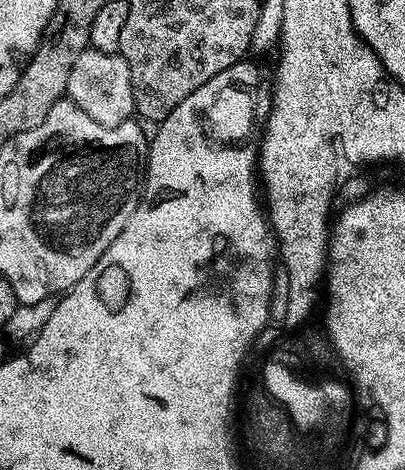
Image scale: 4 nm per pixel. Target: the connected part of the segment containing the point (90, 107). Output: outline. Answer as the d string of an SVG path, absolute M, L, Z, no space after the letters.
M91 46L78 54L78 58L74 58L74 66L70 66L66 96L83 112L90 114L94 122L111 128L133 119L136 110L134 90L130 82L130 66L126 66L126 62L117 53L99 52Z

